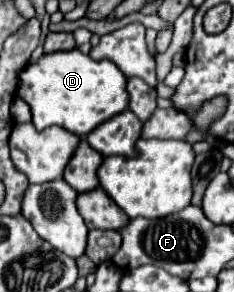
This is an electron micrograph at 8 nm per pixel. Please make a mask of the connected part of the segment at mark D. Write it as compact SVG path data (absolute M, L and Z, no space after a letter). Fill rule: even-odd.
M78 48L68 52L42 54L36 62L28 62L20 70L16 96L22 98L32 112L32 124L36 130L48 126L62 126L64 130L86 136L100 122L124 112L128 108L126 78L108 60L92 60Z

